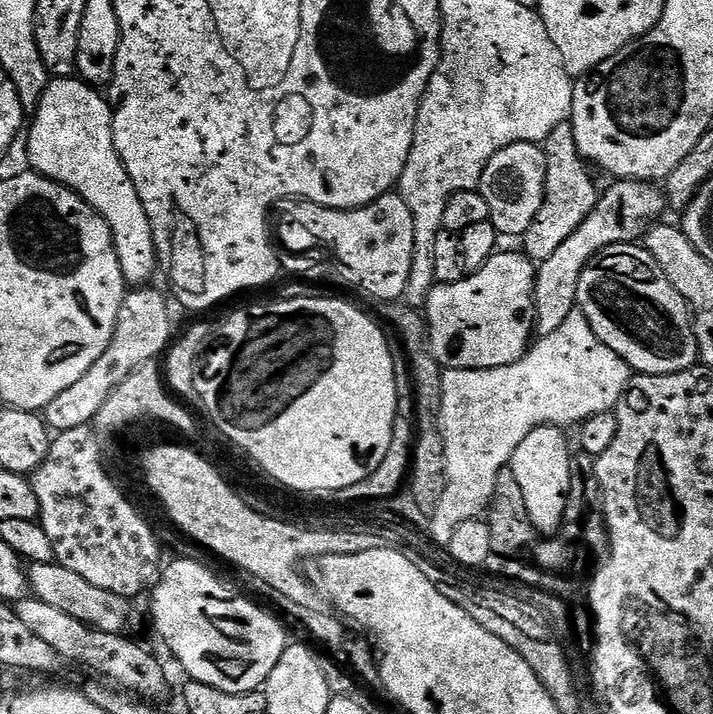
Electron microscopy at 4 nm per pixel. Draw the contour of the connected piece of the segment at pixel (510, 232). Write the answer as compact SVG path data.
M518 142L498 150L498 154L494 154L494 158L490 158L490 162L480 179L478 190L486 198L486 206L490 206L488 218L492 221L493 226L501 237L516 236L516 238L520 238L523 237L526 230L530 230L530 222L534 222L534 218L538 218L538 210L542 210L545 186L546 154L541 145Z

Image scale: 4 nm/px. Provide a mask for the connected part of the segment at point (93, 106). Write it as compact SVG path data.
M56 78L49 83L48 88L42 94L40 105L34 110L33 118L26 128L26 136L28 132L28 160L31 171L40 173L41 176L50 178L54 182L58 182L62 186L69 188L74 194L78 194L93 210L106 222L106 226L110 226L112 231L112 241L116 247L118 254L118 262L122 266L122 274L125 281L132 286L144 286L149 283L151 276L158 272L158 257L156 247L154 246L154 234L150 230L150 218L146 218L146 206L142 202L142 198L138 198L138 190L134 186L134 182L130 178L130 174L126 174L126 166L121 162L118 150L114 146L114 134L112 133L112 109L113 105L97 89L91 84L85 84L79 78Z

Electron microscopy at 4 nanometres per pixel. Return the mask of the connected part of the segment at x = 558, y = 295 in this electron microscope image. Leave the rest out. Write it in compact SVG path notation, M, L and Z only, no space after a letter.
M616 180L605 192L603 189L602 195L597 199L594 210L586 218L586 222L582 222L582 226L578 226L578 230L574 230L574 234L570 234L570 238L566 238L566 242L562 242L562 246L558 246L558 251L550 254L550 258L539 261L536 269L534 298L532 299L535 335L542 337L554 334L554 330L558 330L558 326L562 326L562 322L566 322L566 318L570 318L570 314L577 311L578 282L582 278L582 270L589 260L599 256L600 251L604 248L615 244L635 244L643 241L648 234L648 229L663 217L660 216L663 212L666 212L666 201L663 191L655 183L643 180Z

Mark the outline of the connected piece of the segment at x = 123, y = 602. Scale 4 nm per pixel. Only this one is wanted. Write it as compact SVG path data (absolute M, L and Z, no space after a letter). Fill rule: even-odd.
M55 562L50 564L29 563L28 586L31 595L36 596L49 606L55 606L66 614L78 618L78 622L89 624L92 628L102 630L106 634L118 634L119 636L131 633L131 628L136 624L136 612L132 609L133 601L127 596L119 596L110 590L101 590L91 582L86 582L74 570L66 570L66 566Z

